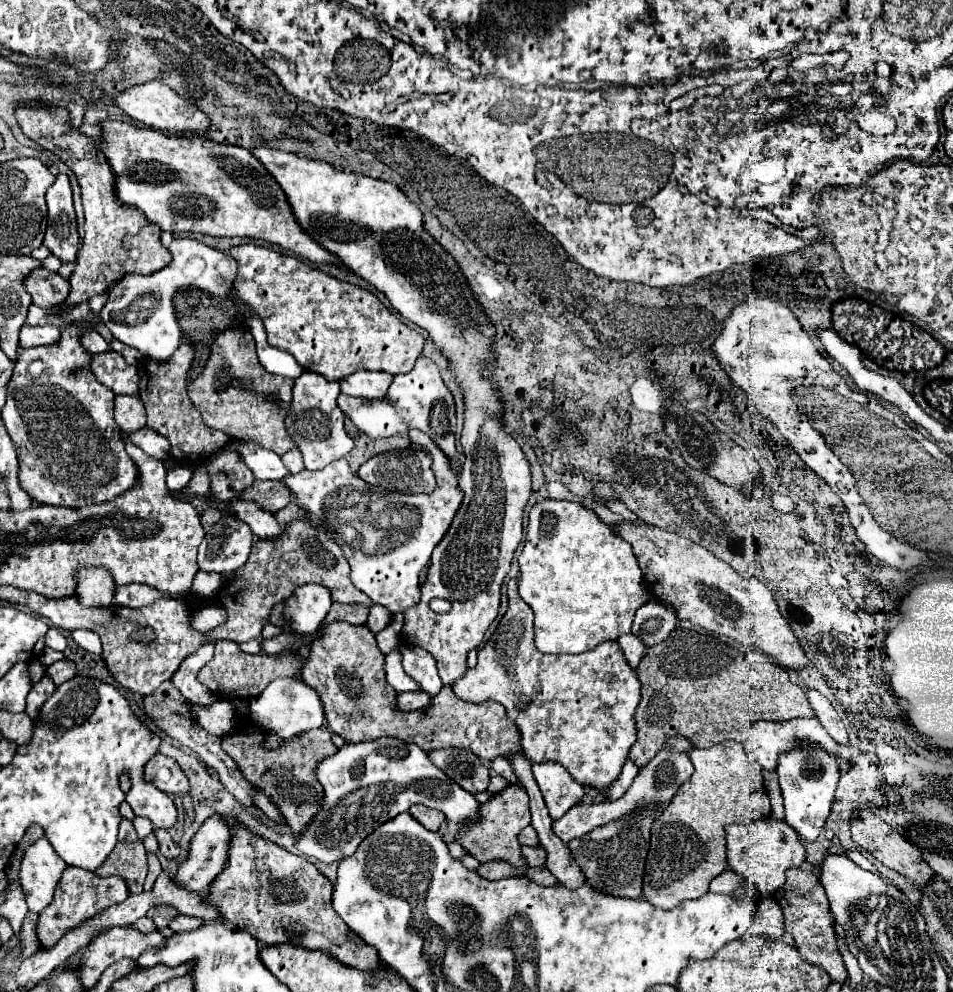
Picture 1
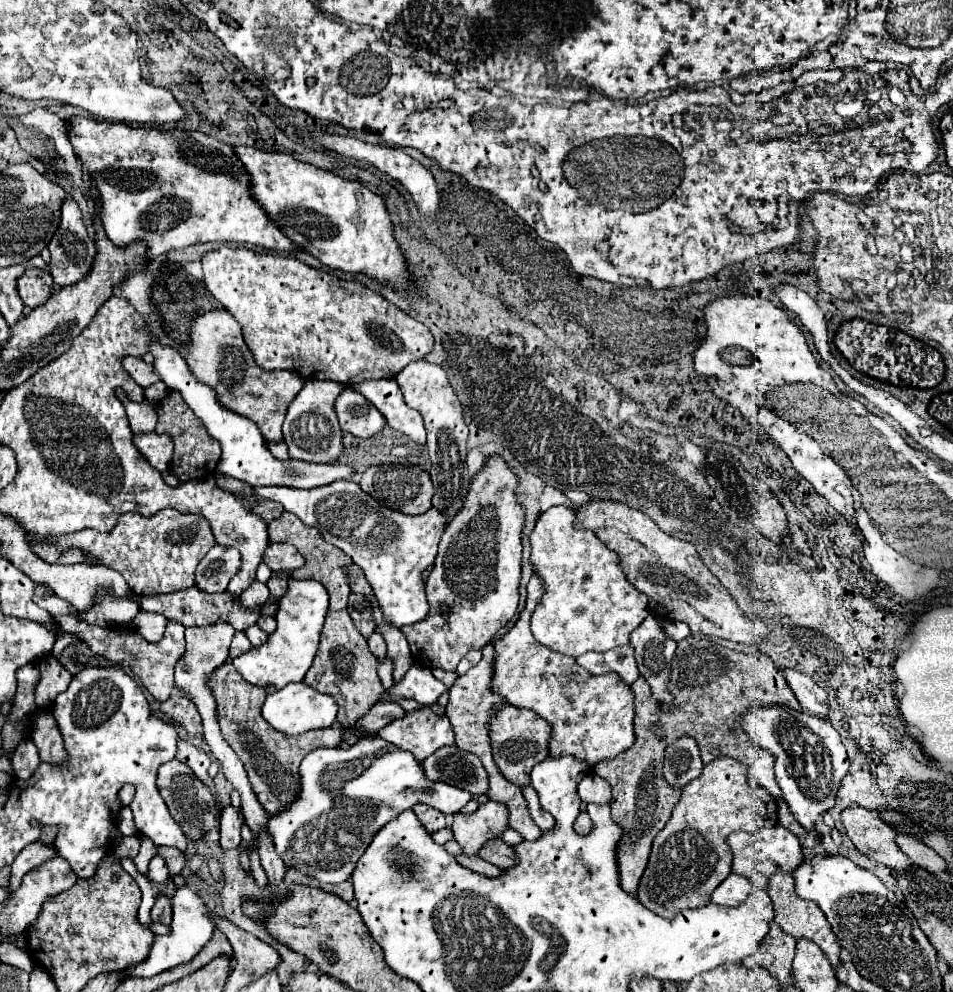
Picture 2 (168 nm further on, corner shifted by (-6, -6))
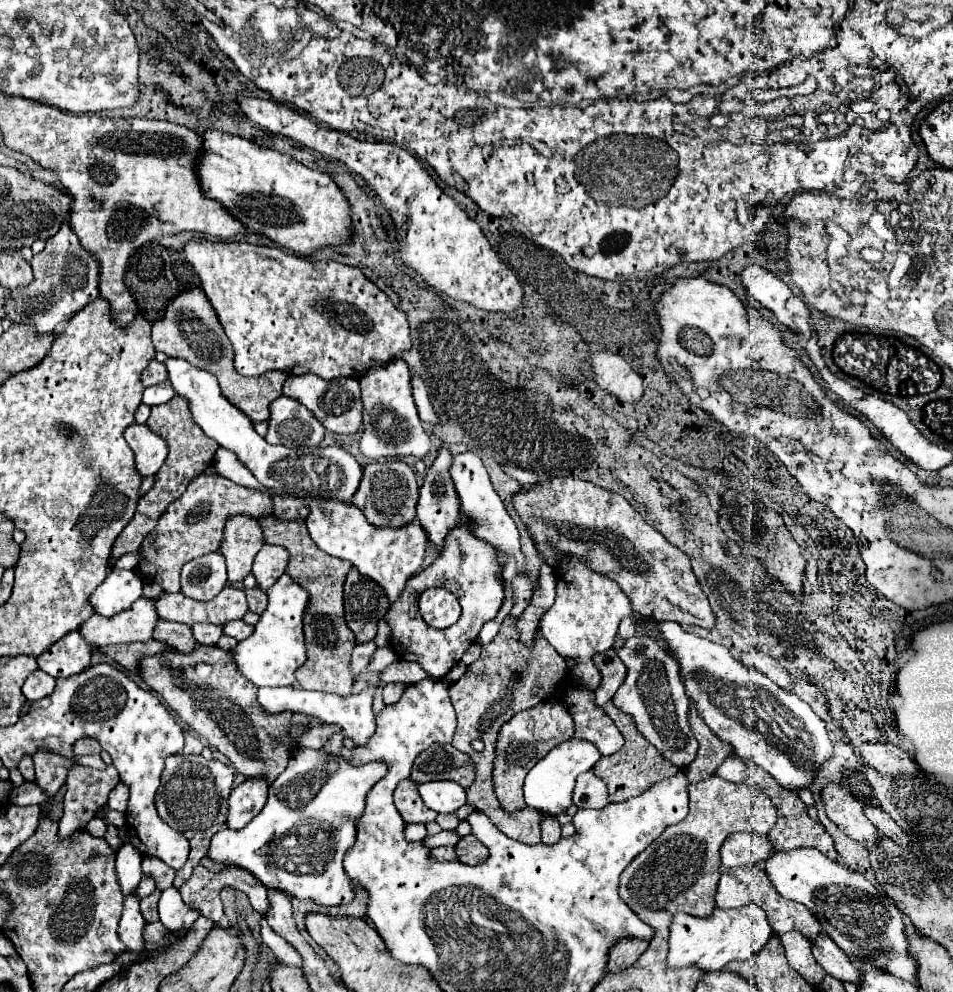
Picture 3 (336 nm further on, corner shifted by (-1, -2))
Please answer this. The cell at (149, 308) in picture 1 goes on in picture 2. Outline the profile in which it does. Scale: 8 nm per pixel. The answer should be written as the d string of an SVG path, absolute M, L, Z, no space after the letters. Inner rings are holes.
M152 309L150 315L144 315L146 319L146 333L148 333L148 351L154 355L154 373L160 377L162 383L166 383L168 389L176 389L180 391L180 395L184 397L184 401L188 403L188 407L202 419L202 423L206 425L206 429L210 431L210 435L214 439L220 441L222 447L222 459L216 467L218 475L228 475L234 479L240 479L252 487L264 487L264 485L286 485L286 487L302 487L302 489L310 489L310 487L320 487L324 483L332 483L334 479L350 479L352 477L352 469L348 465L342 463L330 463L330 465L316 465L316 463L304 463L304 461L278 461L270 449L268 443L264 441L264 437L260 435L258 427L246 419L240 417L228 409L224 409L216 397L214 391L210 387L206 387L204 383L198 383L196 377L192 375L192 371L188 369L186 359L180 355L180 351L164 341L166 331L162 327L162 315L158 315L158 309ZM152 321L156 321L160 325L160 333L154 331Z

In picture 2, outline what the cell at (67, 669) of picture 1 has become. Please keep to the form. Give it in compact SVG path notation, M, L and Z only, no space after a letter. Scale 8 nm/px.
M46 657L40 661L40 683L36 685L36 705L48 707L54 703L54 699L64 693L70 685L72 673L54 657Z

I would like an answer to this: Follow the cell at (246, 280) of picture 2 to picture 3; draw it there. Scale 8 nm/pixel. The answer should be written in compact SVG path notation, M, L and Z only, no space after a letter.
M195 237L185 245L185 259L195 267L201 287L213 307L213 311L217 313L219 323L223 325L233 351L235 351L235 371L239 371L239 375L245 377L259 377L267 371L285 371L287 375L303 375L303 373L313 373L321 379L339 379L343 377L361 377L369 363L375 361L391 361L395 357L401 355L401 351L411 349L411 337L409 337L409 321L405 317L405 313L397 307L393 307L393 303L389 301L389 297L377 287L373 285L357 267L351 265L343 265L337 261L309 261L301 255L293 255L291 251L279 249L279 247L265 247L265 245L249 245L249 243L229 243L229 241L209 241L203 237Z

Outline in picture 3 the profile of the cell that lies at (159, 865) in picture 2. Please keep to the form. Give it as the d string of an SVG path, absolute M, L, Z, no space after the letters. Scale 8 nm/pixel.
M143 877L141 883L139 883L139 887L137 887L137 891L135 891L135 895L137 895L139 899L143 899L143 897L151 895L153 891L155 891L155 881L153 881L151 877Z

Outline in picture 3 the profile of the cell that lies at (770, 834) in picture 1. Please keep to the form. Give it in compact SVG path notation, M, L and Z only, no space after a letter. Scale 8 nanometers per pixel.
M733 833L725 839L721 845L721 867L743 867L761 863L773 853L773 847L769 845L769 839L755 833Z

